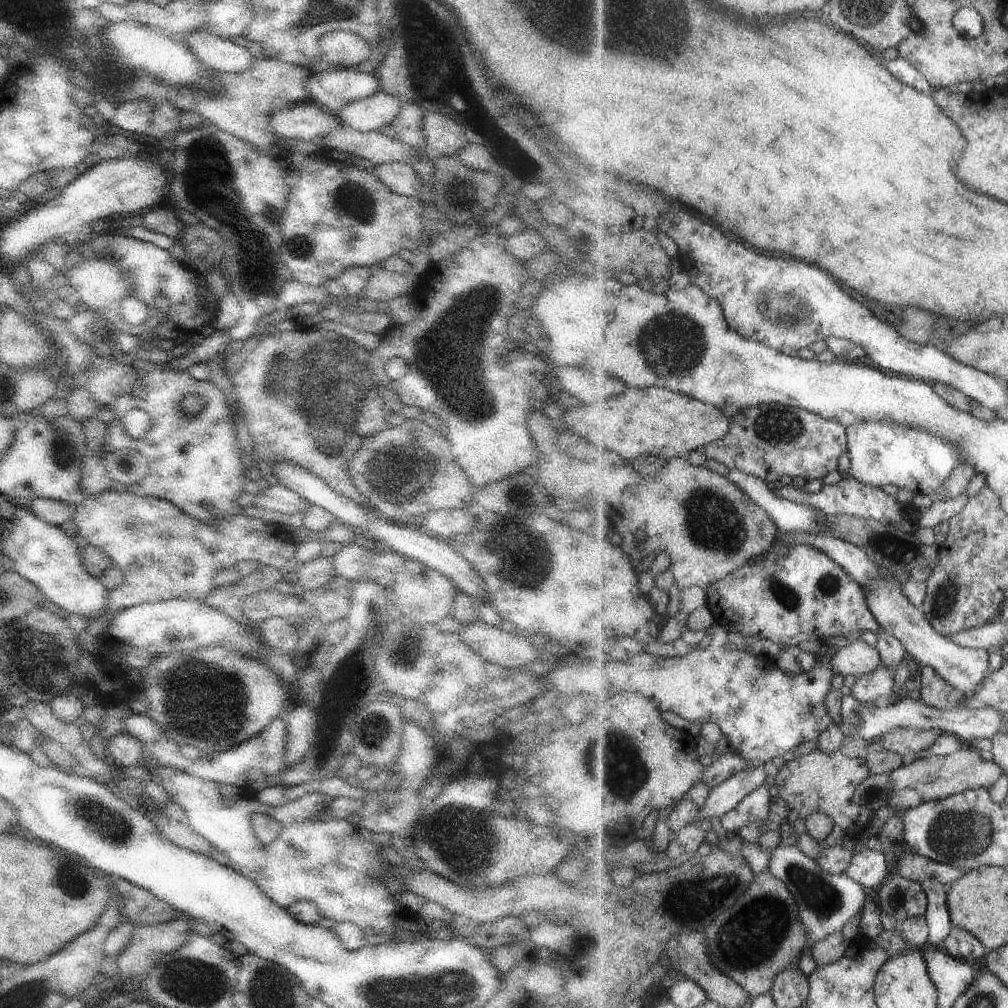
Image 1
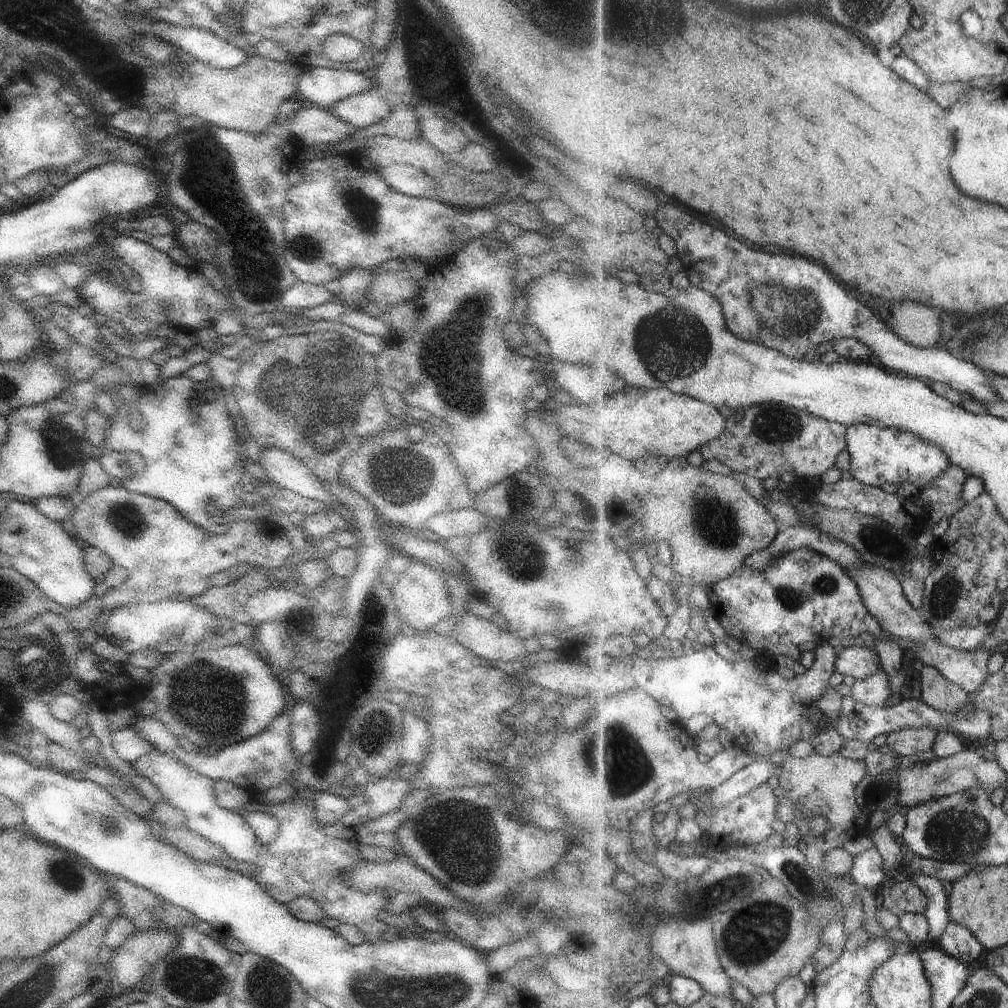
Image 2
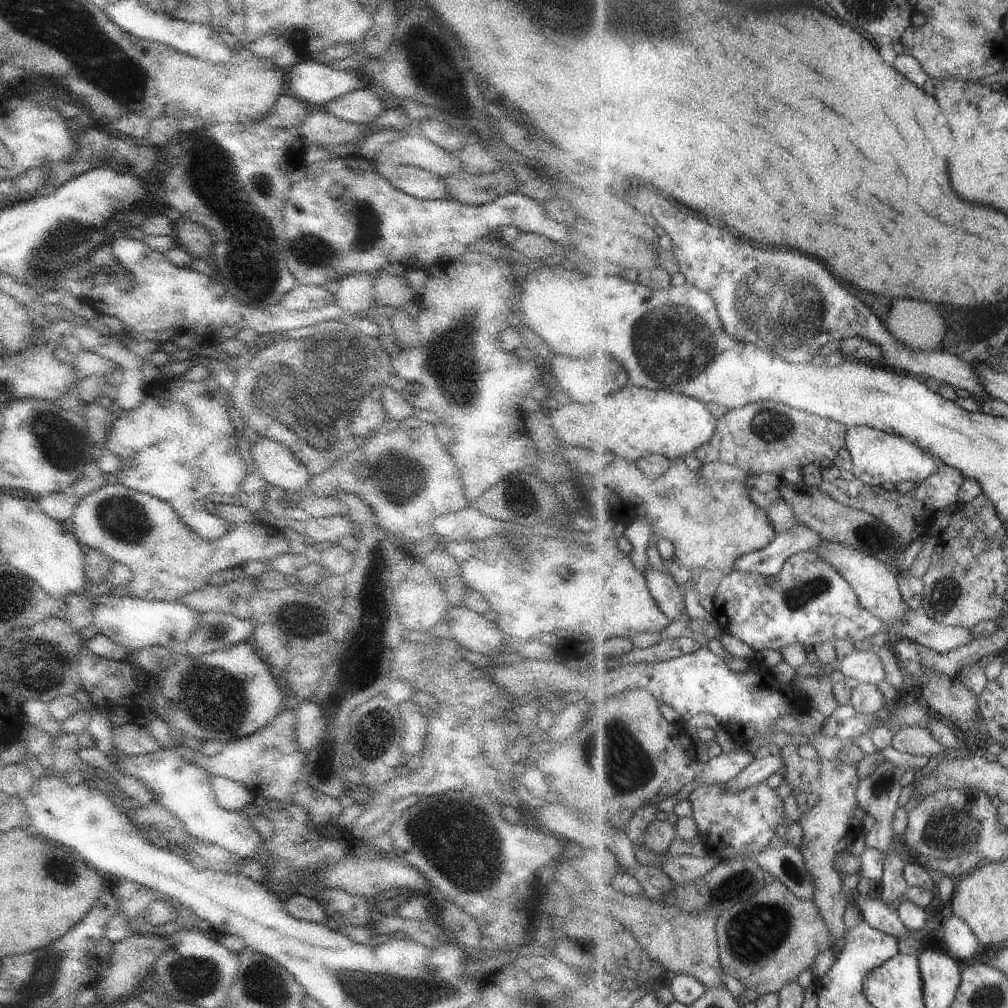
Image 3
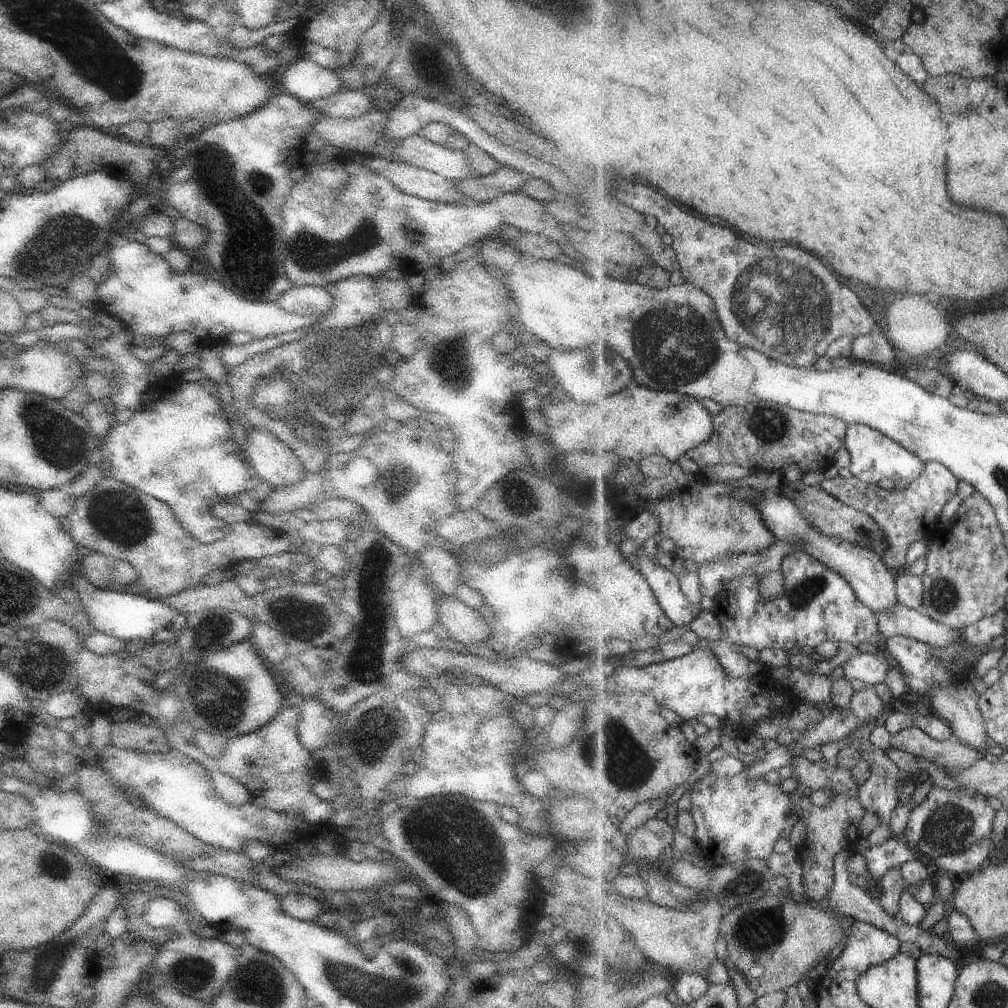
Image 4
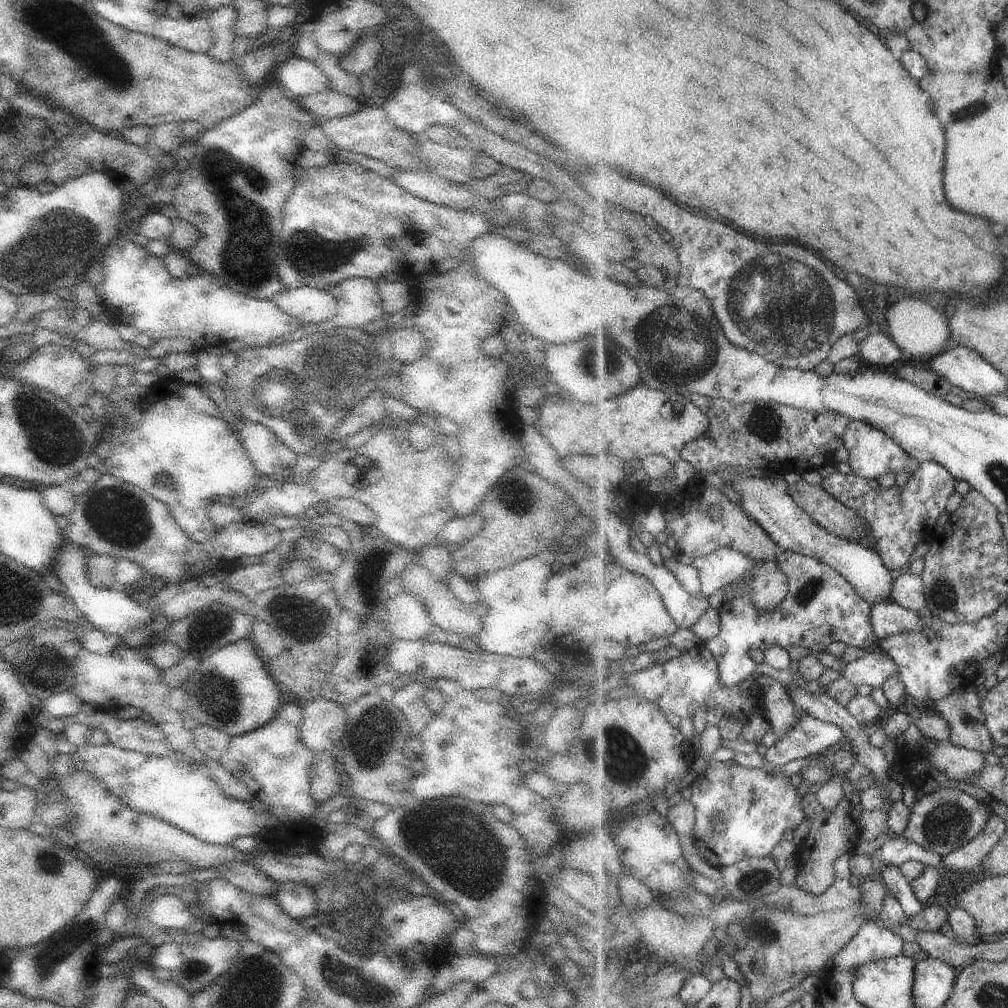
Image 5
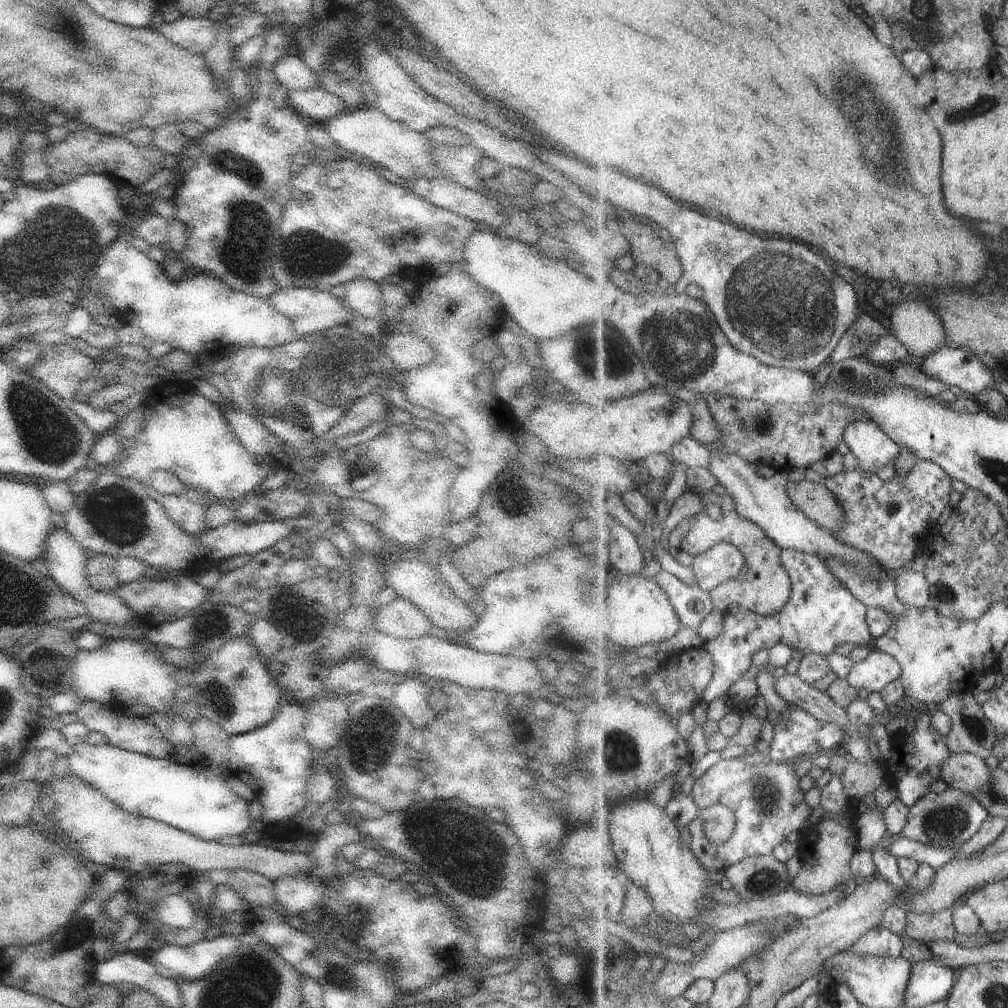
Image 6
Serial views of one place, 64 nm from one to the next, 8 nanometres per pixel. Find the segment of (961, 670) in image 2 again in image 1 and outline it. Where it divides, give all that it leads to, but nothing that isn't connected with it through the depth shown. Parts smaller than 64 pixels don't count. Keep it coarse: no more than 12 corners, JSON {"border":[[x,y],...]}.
{"border":[[895,579],[868,606],[908,655],[963,694],[992,674],[990,651],[941,635]]}

